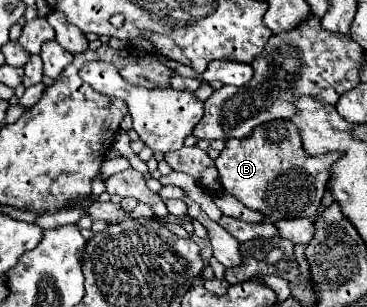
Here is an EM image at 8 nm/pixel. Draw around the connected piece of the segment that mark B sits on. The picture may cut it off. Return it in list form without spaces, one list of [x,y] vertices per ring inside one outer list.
[[[280,118],[256,126],[246,138],[226,140],[224,150],[216,158],[216,168],[224,190],[238,198],[246,208],[262,212],[274,220],[312,218],[318,212],[326,190],[328,168],[340,156],[342,154],[338,152],[306,156],[298,128],[294,128],[290,120]]]

